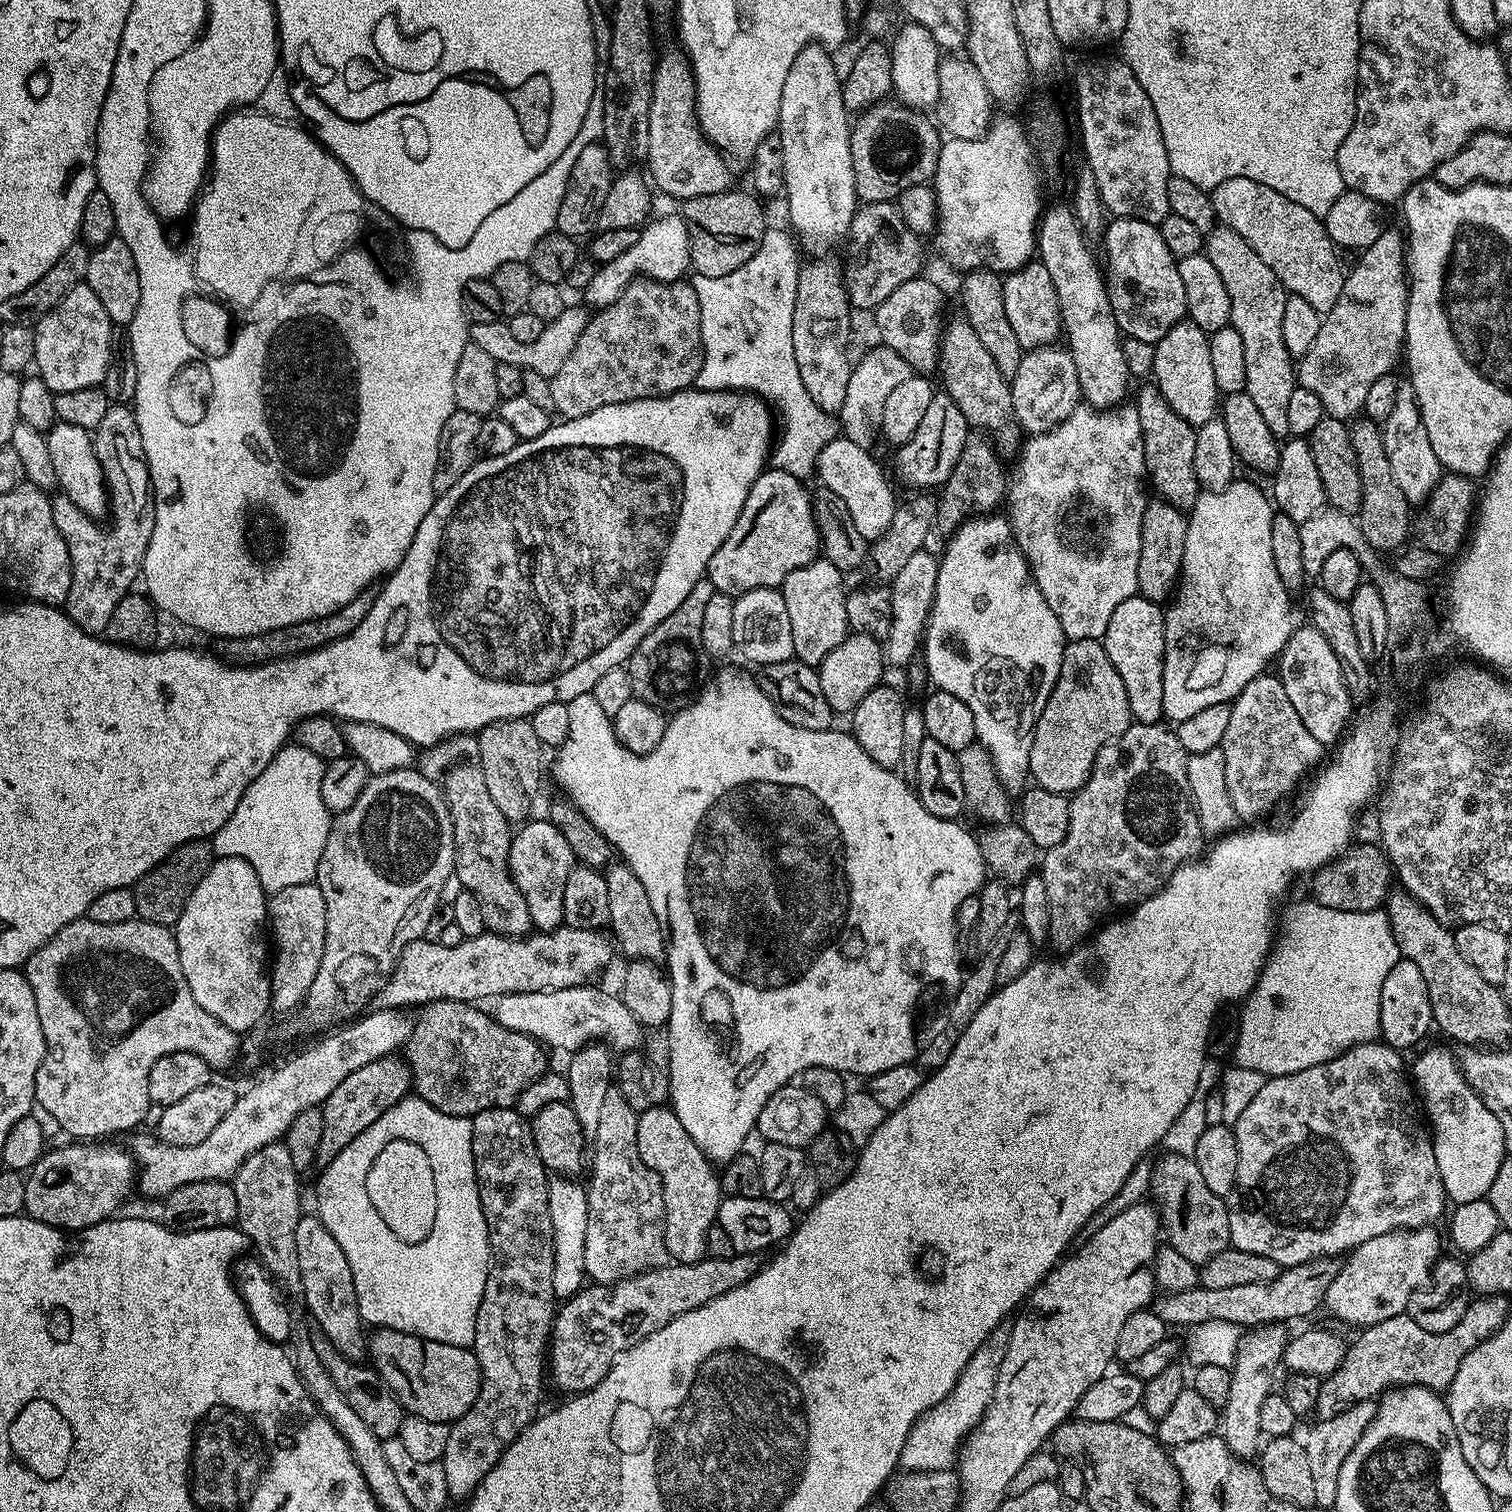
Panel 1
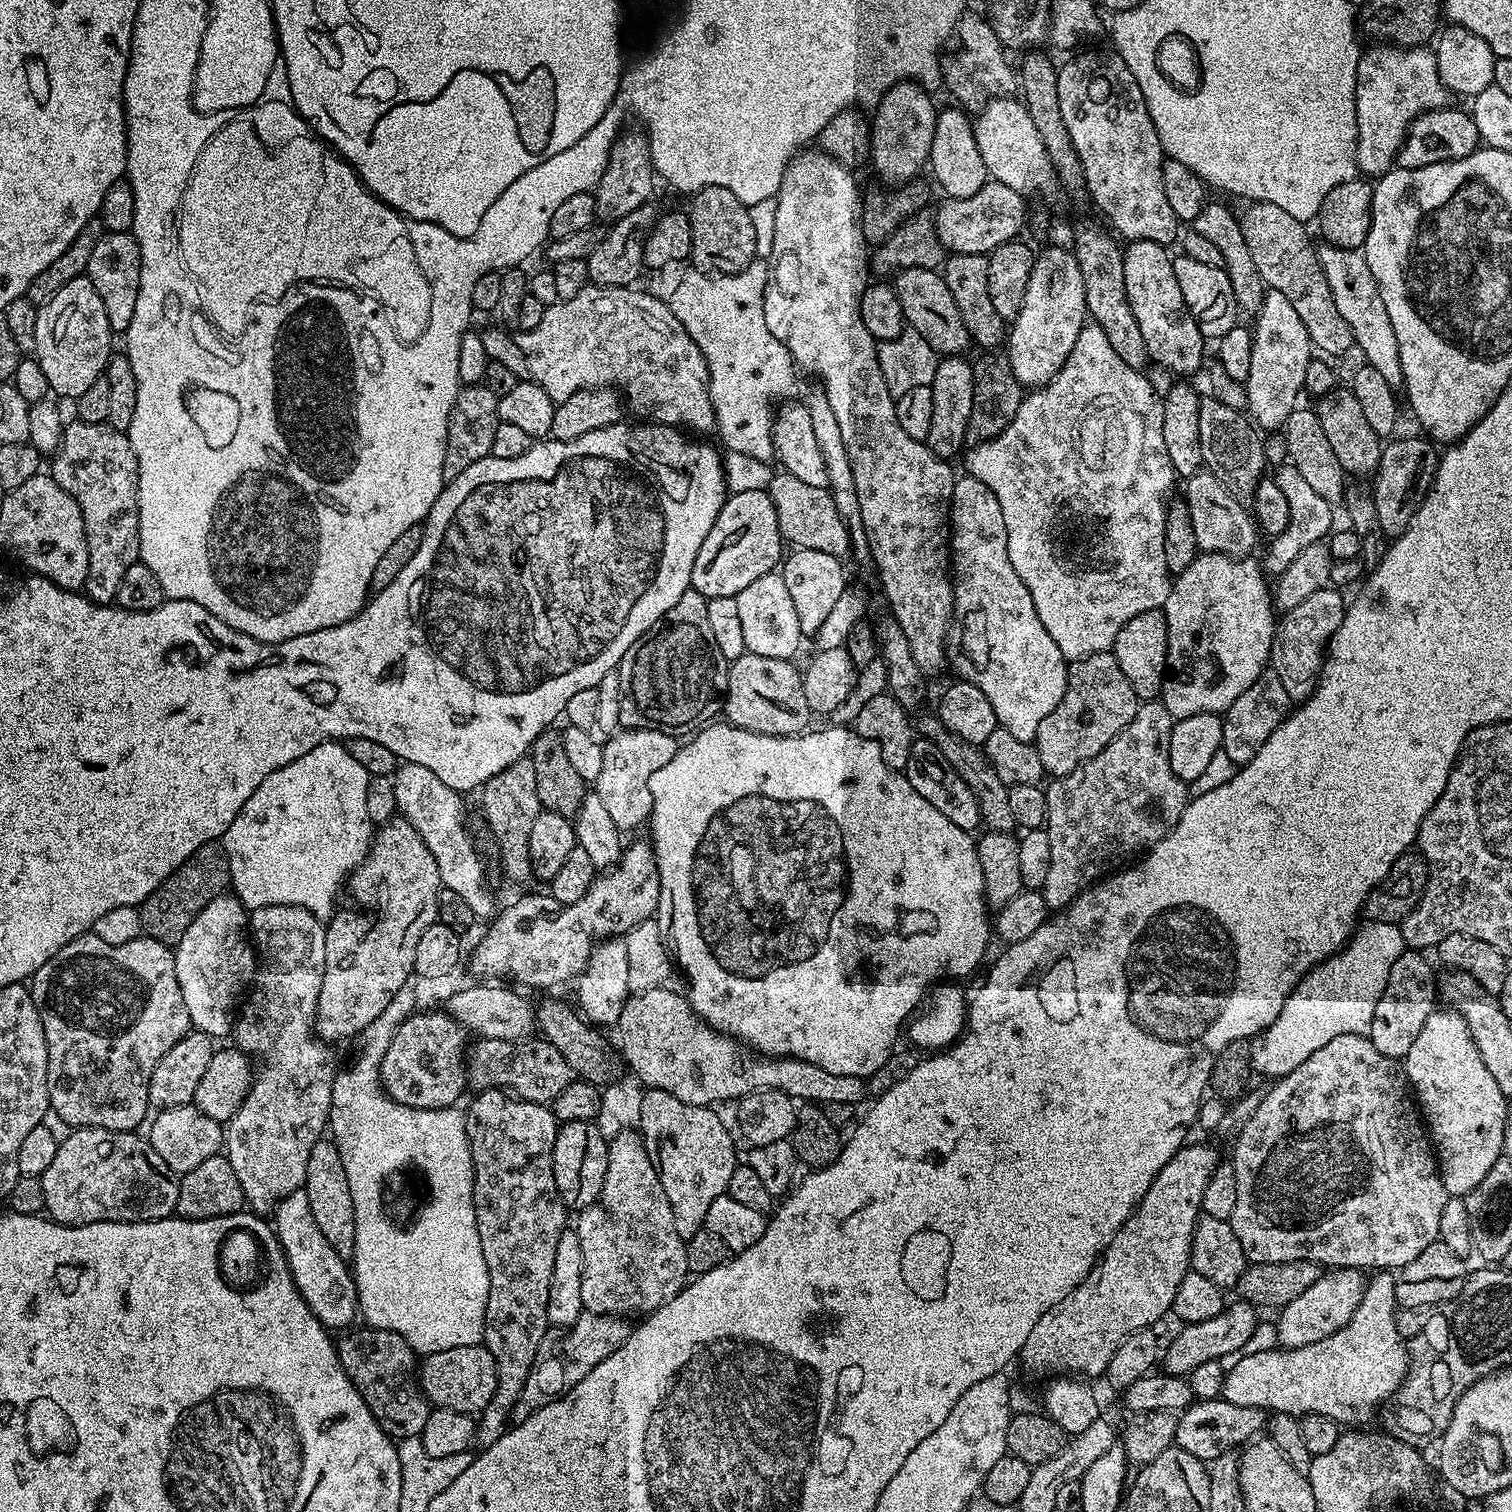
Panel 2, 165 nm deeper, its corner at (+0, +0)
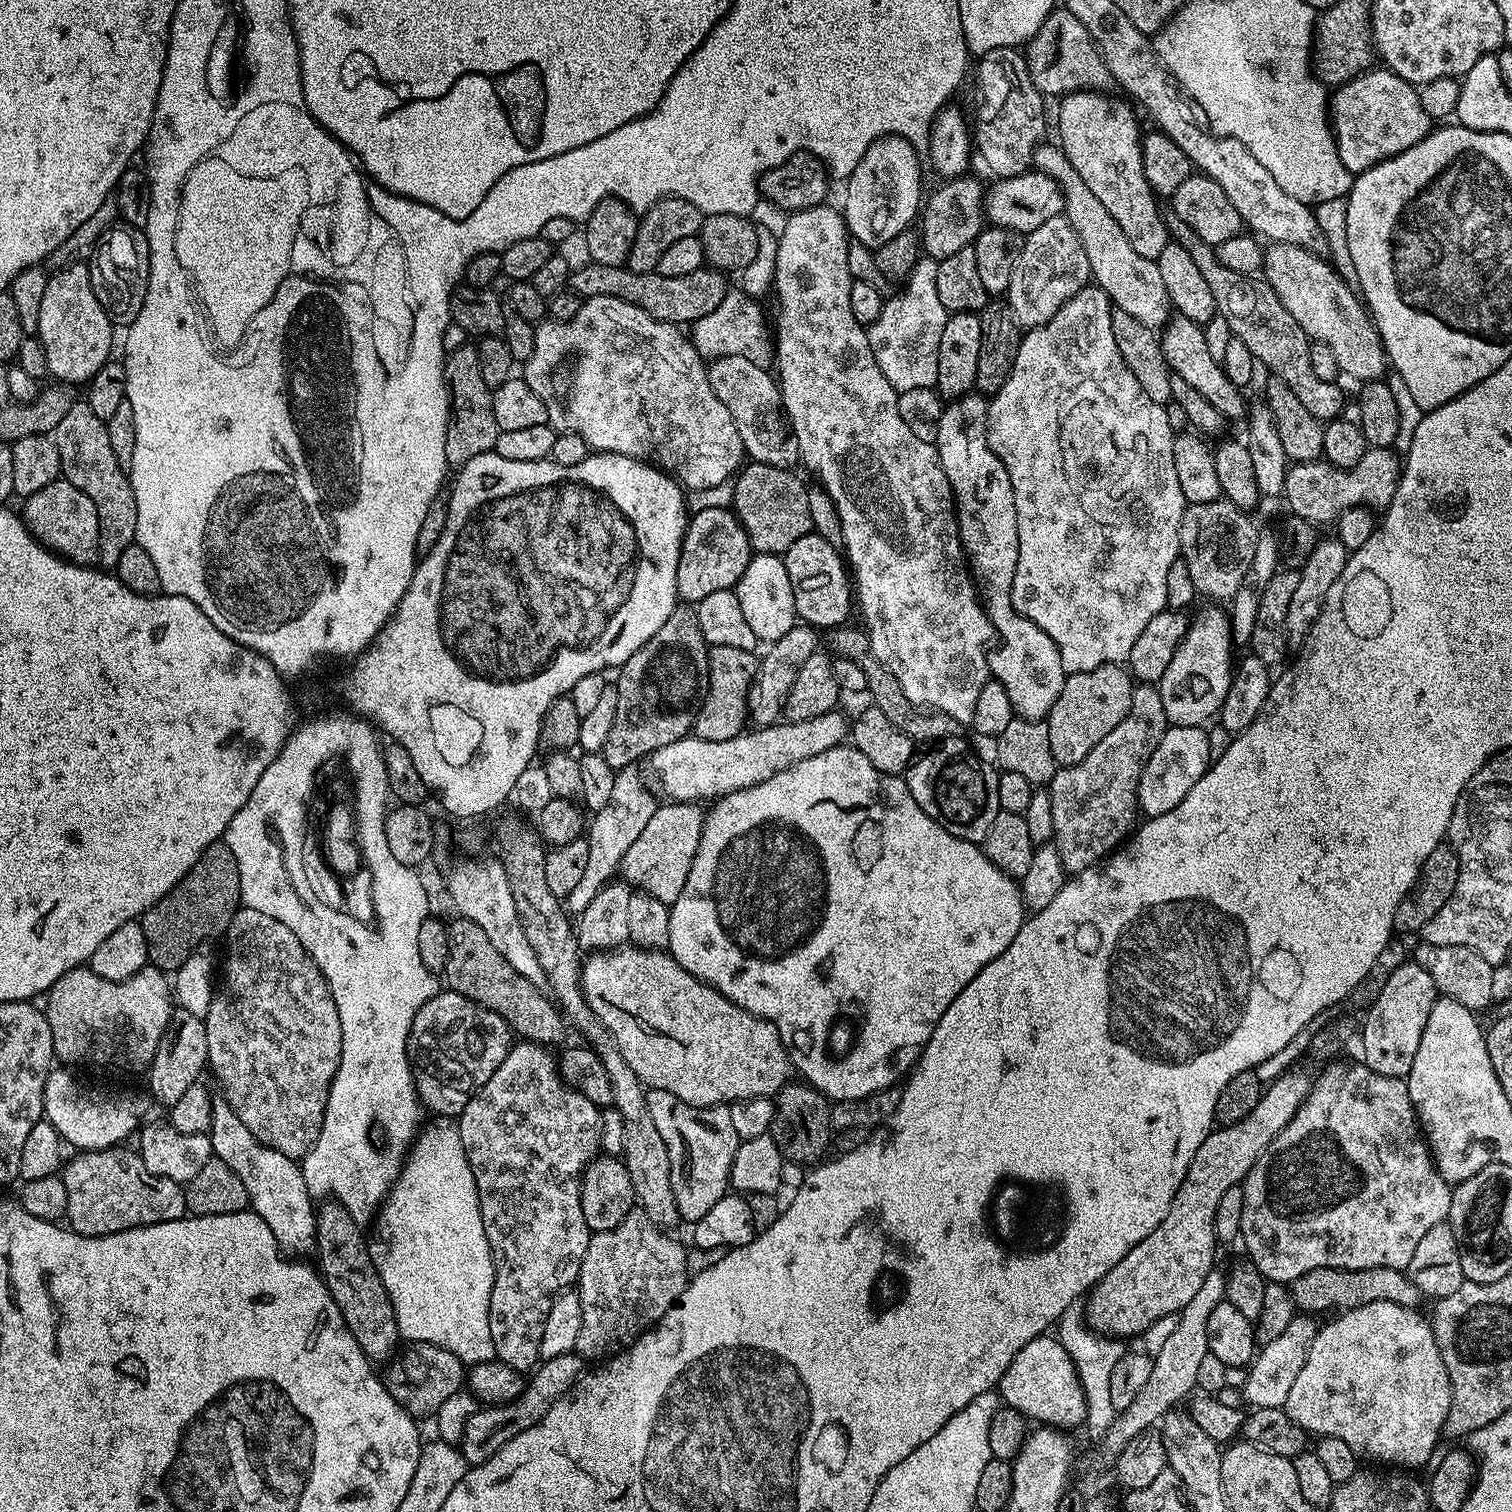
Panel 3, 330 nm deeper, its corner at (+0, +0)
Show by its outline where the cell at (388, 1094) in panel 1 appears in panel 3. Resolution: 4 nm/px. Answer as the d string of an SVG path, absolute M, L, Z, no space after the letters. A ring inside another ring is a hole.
M451 990L437 991L420 1007L410 1026L408 1036L408 1058L412 1061L412 1081L416 1083L416 1095L423 1107L440 1118L459 1117L460 1111L470 1098L502 1066L509 1048L514 1043L514 1033L508 1023L498 1014L475 1004L470 998Z

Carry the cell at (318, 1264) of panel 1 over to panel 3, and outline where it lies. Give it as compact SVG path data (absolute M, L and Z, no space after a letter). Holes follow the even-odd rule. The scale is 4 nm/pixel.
M226 1102L213 1103L206 1135L212 1143L213 1157L226 1162L230 1170L242 1178L251 1211L259 1214L262 1222L270 1226L281 1249L288 1254L311 1253L316 1247L317 1209L314 1207L313 1196L306 1190L300 1164L293 1157L258 1142L258 1138L250 1134L248 1127L242 1123L242 1118L238 1118L238 1114L234 1114Z

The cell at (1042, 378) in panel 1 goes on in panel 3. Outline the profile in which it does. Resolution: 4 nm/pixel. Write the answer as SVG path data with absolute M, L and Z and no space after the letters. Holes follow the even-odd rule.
M1061 214L1050 218L1050 222L1042 222L1038 230L1024 236L1014 274L1010 274L1006 303L1021 329L1037 328L1054 318L1060 307L1074 298L1074 294L1089 287L1091 280L1090 258L1086 258L1086 250L1082 250L1082 242L1074 226L1070 226L1070 222Z

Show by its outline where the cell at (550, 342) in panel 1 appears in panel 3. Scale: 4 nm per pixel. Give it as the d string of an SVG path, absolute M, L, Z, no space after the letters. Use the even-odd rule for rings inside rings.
M589 296L581 303L578 314L574 314L574 318L569 320L548 318L536 328L534 350L530 354L530 358L523 361L522 378L530 386L530 390L534 390L534 394L538 394L538 398L542 398L548 411L548 423L556 429L557 433L569 432L582 438L582 442L586 442L593 453L617 452L635 460L645 461L667 472L677 484L688 490L726 484L737 475L738 469L745 459L742 440L738 438L734 419L726 410L726 406L718 400L714 390L711 389L705 357L692 345L691 339L685 333L683 336L680 332L683 331L677 325L655 320L650 314L646 314L646 310L642 310L630 302L622 302L618 298L609 296Z

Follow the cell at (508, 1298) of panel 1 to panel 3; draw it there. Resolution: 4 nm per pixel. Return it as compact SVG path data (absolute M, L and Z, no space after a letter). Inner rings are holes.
M516 1042L509 1048L502 1066L490 1074L488 1081L481 1086L470 1098L470 1102L460 1111L458 1127L462 1146L466 1158L470 1162L470 1170L474 1174L474 1186L478 1190L478 1202L482 1214L482 1226L486 1230L488 1245L492 1251L492 1265L494 1266L494 1286L490 1294L490 1338L494 1338L496 1359L501 1360L506 1366L528 1374L535 1369L540 1360L540 1347L542 1346L542 1326L546 1322L546 1314L550 1314L550 1306L561 1290L568 1290L579 1281L582 1258L586 1258L589 1230L586 1218L582 1218L582 1198L580 1197L580 1179L584 1177L584 1169L591 1160L595 1160L600 1147L600 1113L590 1098L586 1098L575 1088L568 1087L560 1077L558 1060L551 1056L549 1049L543 1044L531 1042Z

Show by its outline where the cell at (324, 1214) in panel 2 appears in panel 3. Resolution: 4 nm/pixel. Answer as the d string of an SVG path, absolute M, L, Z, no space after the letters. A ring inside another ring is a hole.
M324 1202L316 1213L316 1247L314 1256L320 1259L318 1271L326 1282L334 1302L338 1302L338 1310L342 1310L342 1318L354 1334L358 1346L373 1362L387 1362L397 1355L396 1343L402 1337L398 1330L398 1322L394 1314L394 1306L388 1297L386 1286L378 1274L368 1253L369 1241L363 1236L361 1225L350 1218L350 1214L341 1204Z

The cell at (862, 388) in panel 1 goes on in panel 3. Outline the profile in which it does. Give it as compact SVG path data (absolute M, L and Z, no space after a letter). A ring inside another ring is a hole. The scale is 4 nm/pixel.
M921 255L917 259L911 276L906 281L905 290L901 296L885 299L882 306L882 314L873 324L867 325L866 331L870 350L874 354L874 362L878 362L878 370L886 374L886 382L894 386L897 394L906 390L922 390L923 388L935 389L936 379L938 378L938 342L942 342L942 330L946 326L950 313L946 306L942 306L938 299L938 263L931 256Z

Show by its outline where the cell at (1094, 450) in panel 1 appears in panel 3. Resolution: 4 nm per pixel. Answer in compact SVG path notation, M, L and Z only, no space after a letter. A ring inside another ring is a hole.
M1089 286L1078 294L1074 294L1074 298L1066 301L1058 310L1058 314L1054 314L1054 318L1050 318L1042 326L1027 329L1023 333L1014 358L1014 366L1010 370L1006 382L1003 386L996 389L988 405L988 441L990 442L990 450L994 450L994 454L998 454L1002 466L1006 466L1006 474L1010 474L1010 486L1014 486L1014 506L1018 514L1018 566L1014 570L1014 586L1012 587L1014 610L1018 614L1022 614L1030 622L1034 622L1034 626L1038 626L1038 630L1045 632L1054 642L1054 646L1058 646L1058 654L1062 658L1062 666L1065 673L1068 674L1094 670L1103 664L1123 665L1128 659L1130 650L1134 650L1134 642L1138 642L1138 634L1142 634L1142 630L1146 630L1150 618L1154 618L1154 614L1165 611L1166 574L1169 572L1173 562L1180 556L1180 523L1186 507L1182 486L1178 486L1178 470L1174 470L1174 442L1172 441L1174 433L1170 422L1166 422L1166 407L1150 398L1146 398L1146 393L1142 390L1142 386L1138 386L1138 378L1134 378L1134 374L1130 374L1130 370L1126 370L1126 362L1122 362L1122 354L1118 354L1118 345L1114 343L1114 329L1110 327L1112 309L1113 305L1104 291L1098 286Z

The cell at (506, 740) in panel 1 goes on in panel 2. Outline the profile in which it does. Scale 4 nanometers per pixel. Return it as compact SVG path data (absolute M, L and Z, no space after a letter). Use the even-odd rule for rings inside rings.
M525 758L506 766L494 778L485 782L484 820L496 839L496 850L500 854L500 868L508 880L524 884L533 879L530 862L530 829L534 827L534 818L541 812L538 798L538 782L534 778L534 766L531 759Z

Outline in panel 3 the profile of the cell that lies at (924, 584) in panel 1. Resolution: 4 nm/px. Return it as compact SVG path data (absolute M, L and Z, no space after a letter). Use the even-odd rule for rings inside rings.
M840 710L822 714L818 718L777 722L770 726L745 731L724 742L706 742L694 734L660 747L648 758L650 770L667 799L677 803L691 803L740 792L750 785L768 781L774 774L796 765L822 750L841 747L850 736L850 720Z

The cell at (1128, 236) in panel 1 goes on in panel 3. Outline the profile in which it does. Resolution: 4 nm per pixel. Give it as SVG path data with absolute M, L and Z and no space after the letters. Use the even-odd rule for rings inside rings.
M1176 314L1164 325L1158 339L1162 346L1162 354L1166 358L1168 369L1171 370L1172 374L1181 377L1202 398L1206 398L1211 406L1221 412L1225 421L1243 421L1245 419L1245 393L1236 388L1234 382L1230 382L1230 378L1226 378L1224 365L1214 362L1213 356L1209 355L1209 348L1206 347L1206 338L1201 325L1190 322L1190 318Z

